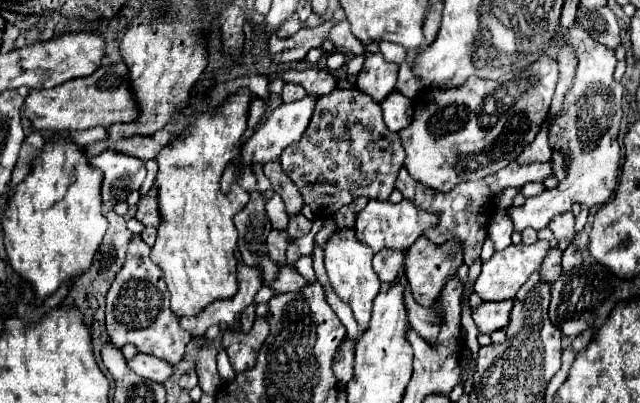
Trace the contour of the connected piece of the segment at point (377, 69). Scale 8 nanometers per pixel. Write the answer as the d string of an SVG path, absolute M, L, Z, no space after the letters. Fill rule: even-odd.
M380 52L368 54L358 74L358 90L372 96L376 102L382 102L394 90L396 78L398 64L386 62Z

